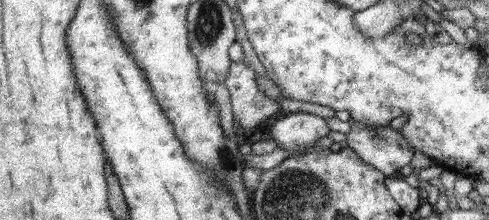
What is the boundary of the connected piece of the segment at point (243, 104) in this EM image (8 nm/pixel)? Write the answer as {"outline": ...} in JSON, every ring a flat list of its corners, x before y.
{"outline":[[232,62,224,80,226,89,230,92,234,121,239,121,239,125,251,130,256,129,258,123,262,123,281,109,276,100,264,97,258,91,254,77,257,77,257,74,248,64]]}

